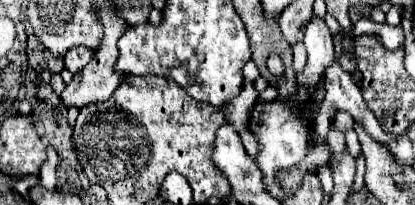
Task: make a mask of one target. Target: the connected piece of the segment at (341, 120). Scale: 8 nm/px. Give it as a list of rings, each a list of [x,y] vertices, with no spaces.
[[[340,110],[336,113],[333,123],[338,130],[345,132],[353,128],[354,119],[349,113]]]

